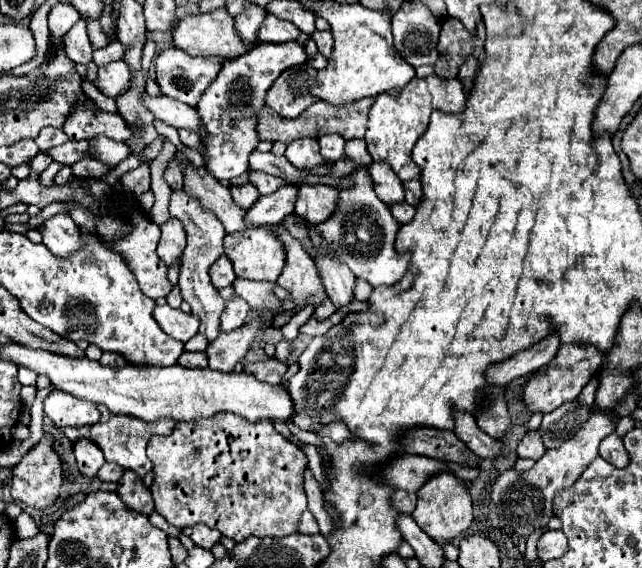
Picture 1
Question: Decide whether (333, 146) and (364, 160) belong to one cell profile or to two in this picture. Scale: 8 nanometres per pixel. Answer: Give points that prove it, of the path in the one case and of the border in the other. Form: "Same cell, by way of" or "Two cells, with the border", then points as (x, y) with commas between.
Two cells, with the border (331, 163), (335, 163), (344, 157), (346, 141)

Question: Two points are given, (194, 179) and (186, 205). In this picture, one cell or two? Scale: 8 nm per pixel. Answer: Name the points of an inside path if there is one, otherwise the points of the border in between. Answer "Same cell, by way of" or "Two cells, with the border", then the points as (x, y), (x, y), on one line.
Two cells, with the border (183, 188), (194, 197), (197, 197), (205, 208), (212, 209), (217, 218), (222, 220), (226, 233)

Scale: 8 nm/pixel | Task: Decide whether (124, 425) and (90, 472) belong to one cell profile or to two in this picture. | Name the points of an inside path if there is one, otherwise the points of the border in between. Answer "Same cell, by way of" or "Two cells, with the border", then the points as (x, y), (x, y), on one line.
Two cells, with the border (74, 443), (87, 439), (90, 443), (97, 444), (102, 450), (102, 455), (104, 455), (106, 461)

